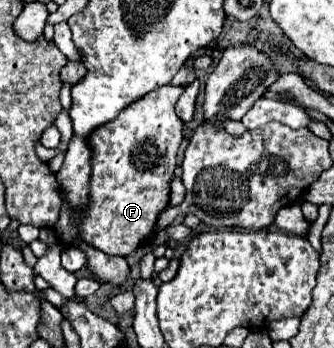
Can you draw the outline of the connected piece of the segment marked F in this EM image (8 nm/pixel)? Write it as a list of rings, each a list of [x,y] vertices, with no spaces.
[[[163,85],[155,91],[149,91],[143,95],[143,99],[137,99],[131,103],[131,107],[125,107],[123,113],[119,113],[111,123],[105,123],[99,127],[99,131],[91,131],[91,179],[89,179],[89,205],[83,209],[83,219],[77,223],[73,215],[79,211],[71,207],[65,199],[61,203],[59,219],[53,227],[53,233],[59,243],[63,245],[77,245],[77,239],[107,253],[107,255],[129,255],[137,247],[145,245],[149,237],[153,235],[153,225],[159,217],[159,213],[169,205],[169,189],[171,181],[175,177],[175,157],[179,143],[183,139],[183,121],[175,115],[175,103],[179,95],[183,93],[185,85]]]

